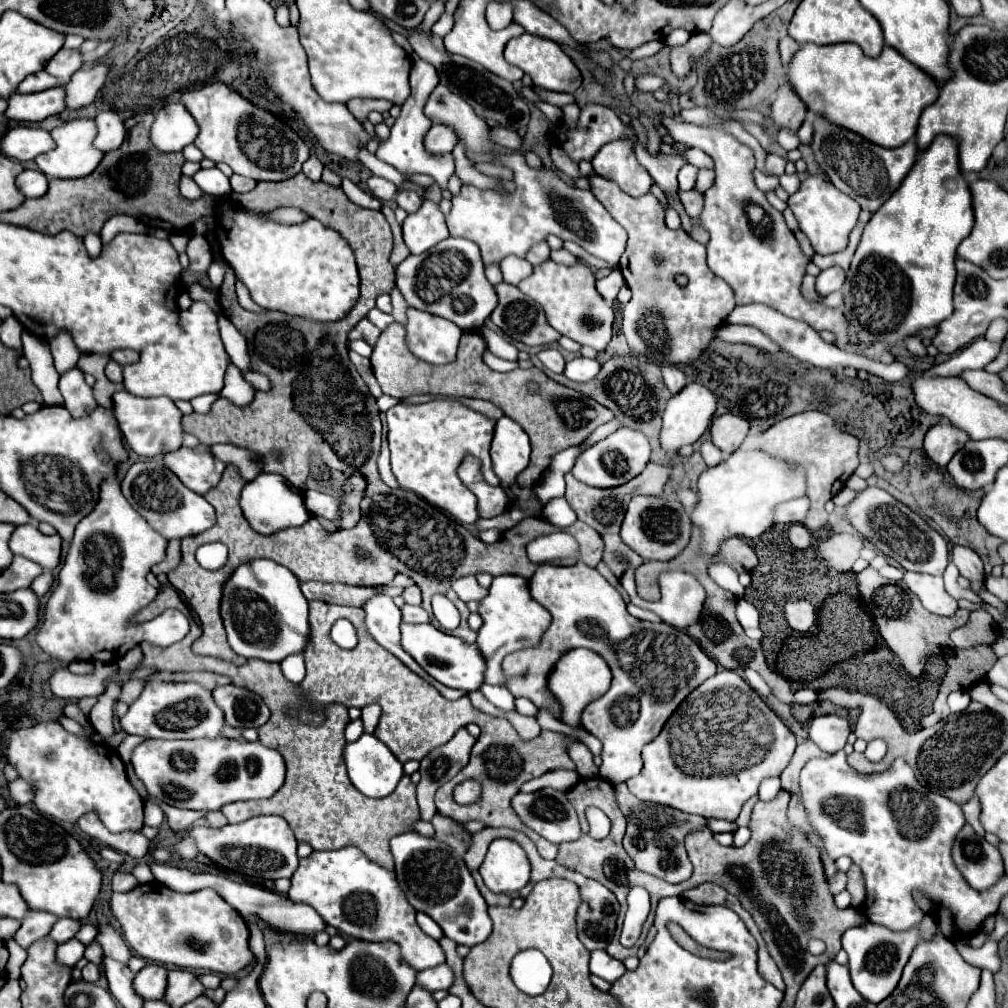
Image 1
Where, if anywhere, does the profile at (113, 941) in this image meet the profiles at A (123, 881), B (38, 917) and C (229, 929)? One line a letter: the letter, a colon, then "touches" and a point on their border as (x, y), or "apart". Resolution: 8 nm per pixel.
A: apart
B: apart
C: touches (126, 943)

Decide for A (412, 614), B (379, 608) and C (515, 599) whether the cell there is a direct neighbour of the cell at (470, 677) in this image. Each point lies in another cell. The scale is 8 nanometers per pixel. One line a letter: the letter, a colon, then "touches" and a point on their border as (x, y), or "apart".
A: touches (415, 623)
B: touches (422, 667)
C: touches (484, 660)

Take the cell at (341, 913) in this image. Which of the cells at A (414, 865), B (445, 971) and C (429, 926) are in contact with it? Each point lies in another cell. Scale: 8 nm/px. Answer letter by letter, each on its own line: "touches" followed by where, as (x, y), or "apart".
A: touches (403, 891)
B: touches (432, 967)
C: touches (423, 930)

